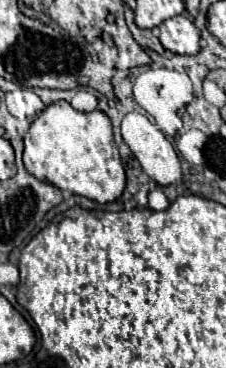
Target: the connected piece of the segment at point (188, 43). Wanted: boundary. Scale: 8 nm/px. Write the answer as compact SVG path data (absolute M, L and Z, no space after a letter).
M173 16L159 26L159 40L165 50L175 54L197 54L201 30L187 16Z

